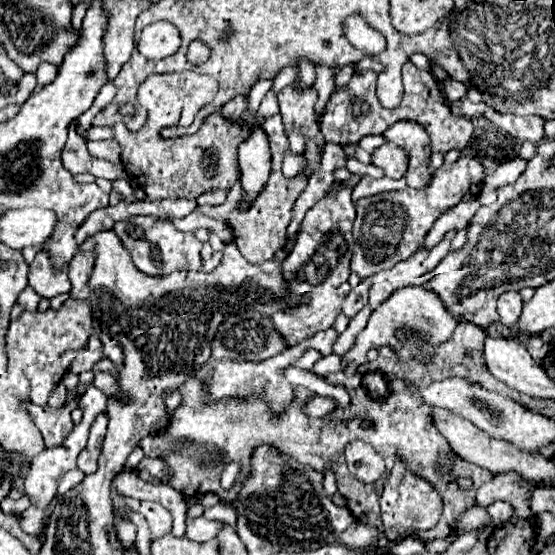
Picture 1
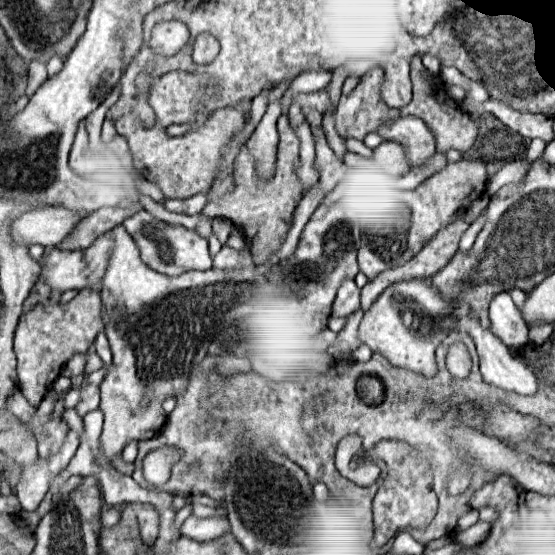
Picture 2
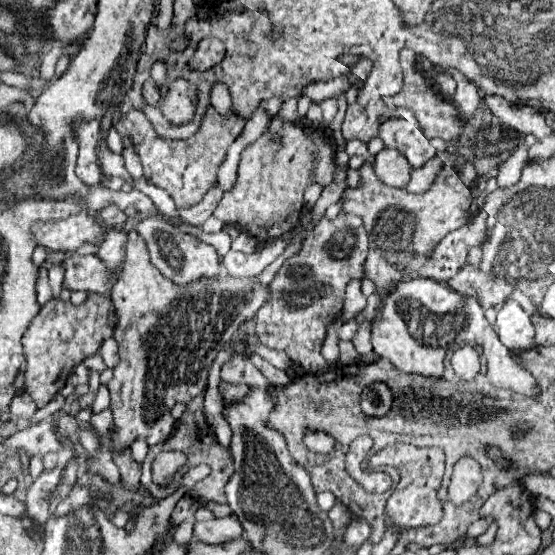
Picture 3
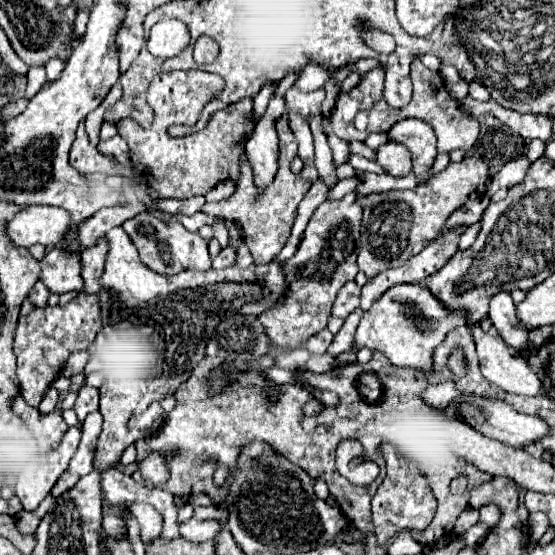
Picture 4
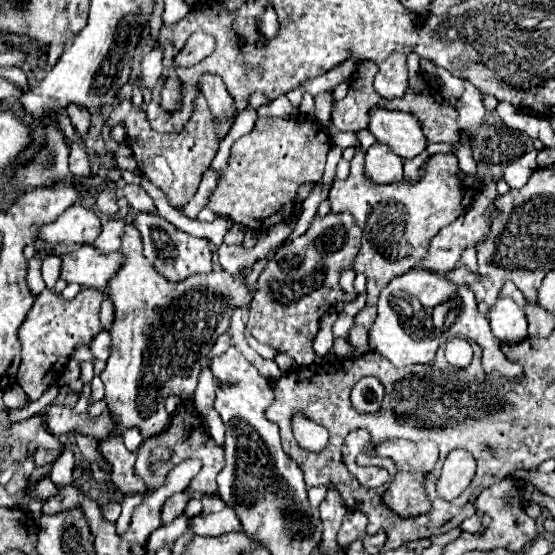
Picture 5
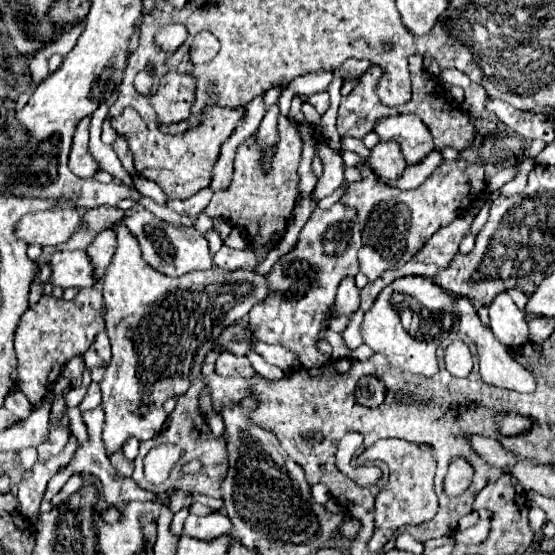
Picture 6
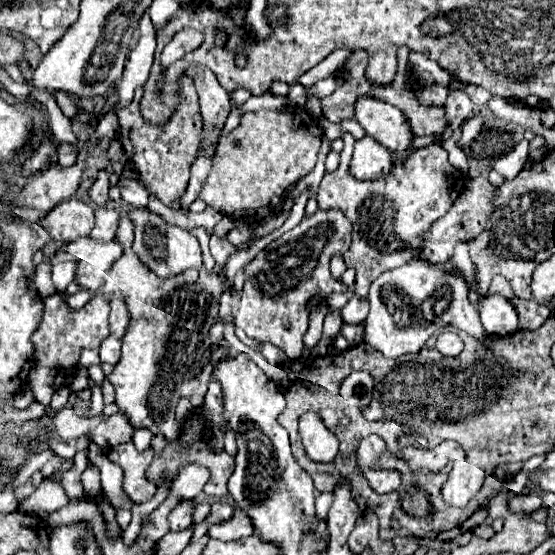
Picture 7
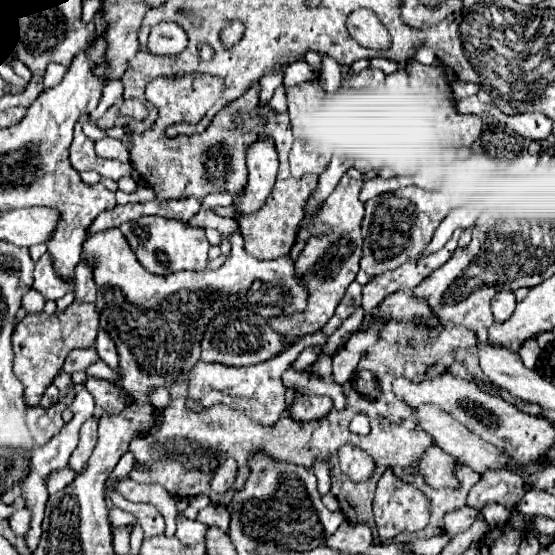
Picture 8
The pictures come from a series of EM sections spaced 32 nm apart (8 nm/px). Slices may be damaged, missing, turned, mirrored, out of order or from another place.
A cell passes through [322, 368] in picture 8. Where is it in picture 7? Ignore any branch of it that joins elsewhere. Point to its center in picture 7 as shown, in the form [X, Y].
[280, 287]

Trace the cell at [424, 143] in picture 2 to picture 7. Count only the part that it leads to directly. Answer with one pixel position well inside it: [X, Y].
[384, 121]

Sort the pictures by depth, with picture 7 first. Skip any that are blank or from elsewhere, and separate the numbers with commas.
7, 5, 3, 6, 2, 4, 1, 8

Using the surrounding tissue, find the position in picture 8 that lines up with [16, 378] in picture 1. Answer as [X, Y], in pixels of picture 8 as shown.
[8, 379]

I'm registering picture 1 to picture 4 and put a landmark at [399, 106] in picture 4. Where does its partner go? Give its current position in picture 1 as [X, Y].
[391, 107]

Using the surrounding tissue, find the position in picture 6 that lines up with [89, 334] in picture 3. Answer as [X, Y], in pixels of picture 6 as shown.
[82, 328]

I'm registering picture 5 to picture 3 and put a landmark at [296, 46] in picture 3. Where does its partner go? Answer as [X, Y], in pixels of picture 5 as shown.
[289, 40]

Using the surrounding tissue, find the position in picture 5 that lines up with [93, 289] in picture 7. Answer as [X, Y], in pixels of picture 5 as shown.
[83, 283]

